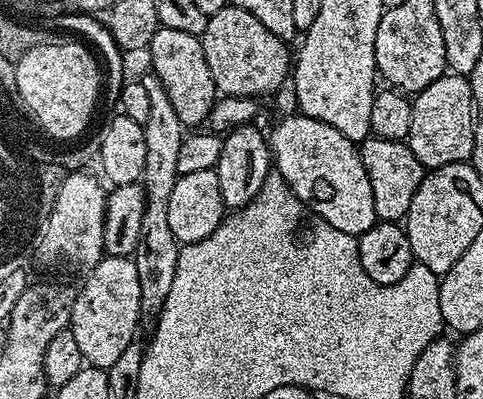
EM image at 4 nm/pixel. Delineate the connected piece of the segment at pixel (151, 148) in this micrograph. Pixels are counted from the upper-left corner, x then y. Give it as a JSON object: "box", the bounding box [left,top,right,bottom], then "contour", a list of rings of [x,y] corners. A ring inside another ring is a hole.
{"box":[132,74,186,318],"contour":[[[151,74],[143,77],[147,97],[150,98],[150,111],[144,123],[146,134],[146,163],[142,166],[139,183],[144,185],[146,210],[142,210],[142,230],[138,234],[138,246],[132,255],[138,275],[139,302],[141,313],[149,318],[160,315],[166,302],[166,294],[170,294],[170,286],[174,282],[174,270],[178,270],[178,254],[182,245],[170,231],[170,222],[166,215],[166,206],[170,206],[170,190],[174,190],[178,170],[178,149],[182,147],[186,135],[186,126],[178,118],[170,96]]]}

